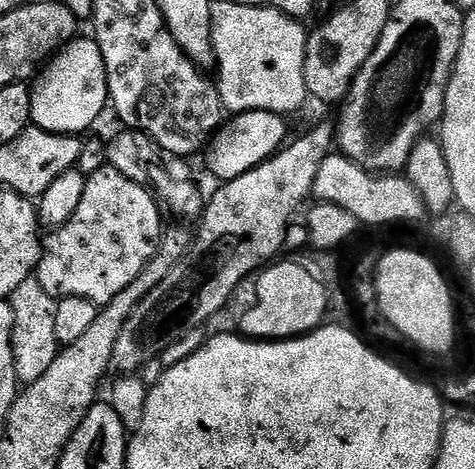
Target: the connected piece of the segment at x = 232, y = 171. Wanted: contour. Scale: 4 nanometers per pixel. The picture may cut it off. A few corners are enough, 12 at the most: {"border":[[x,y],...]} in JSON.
{"border":[[283,115],[223,121],[204,150],[219,183],[287,145]]}

